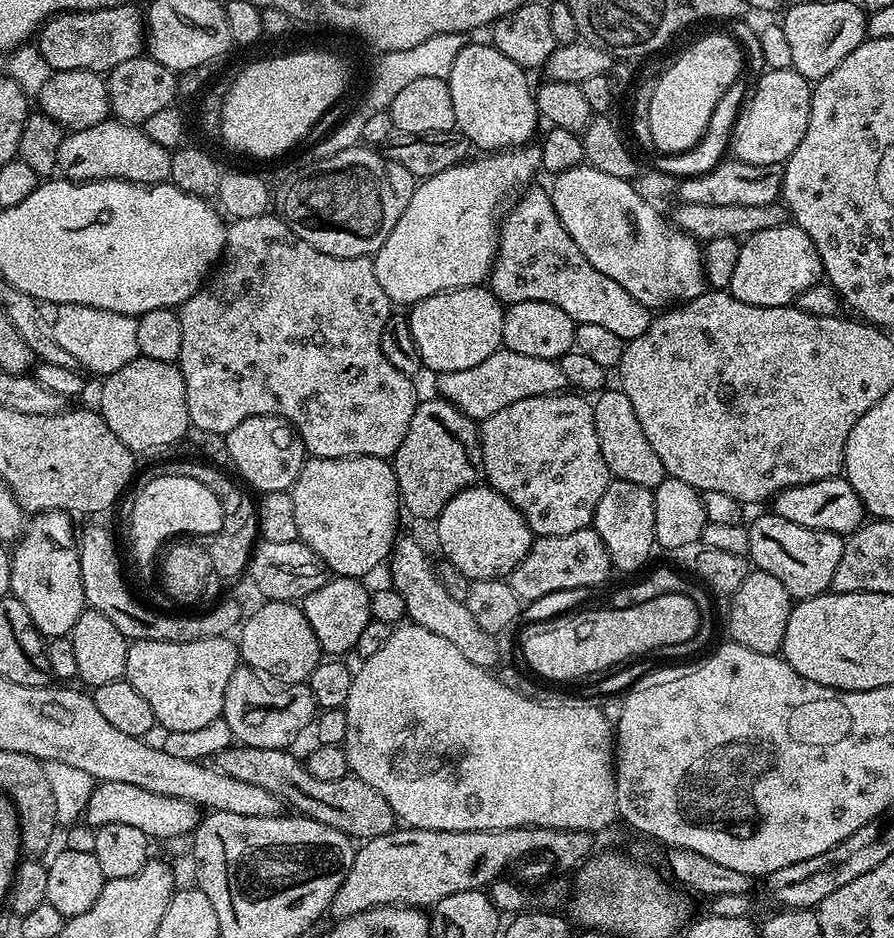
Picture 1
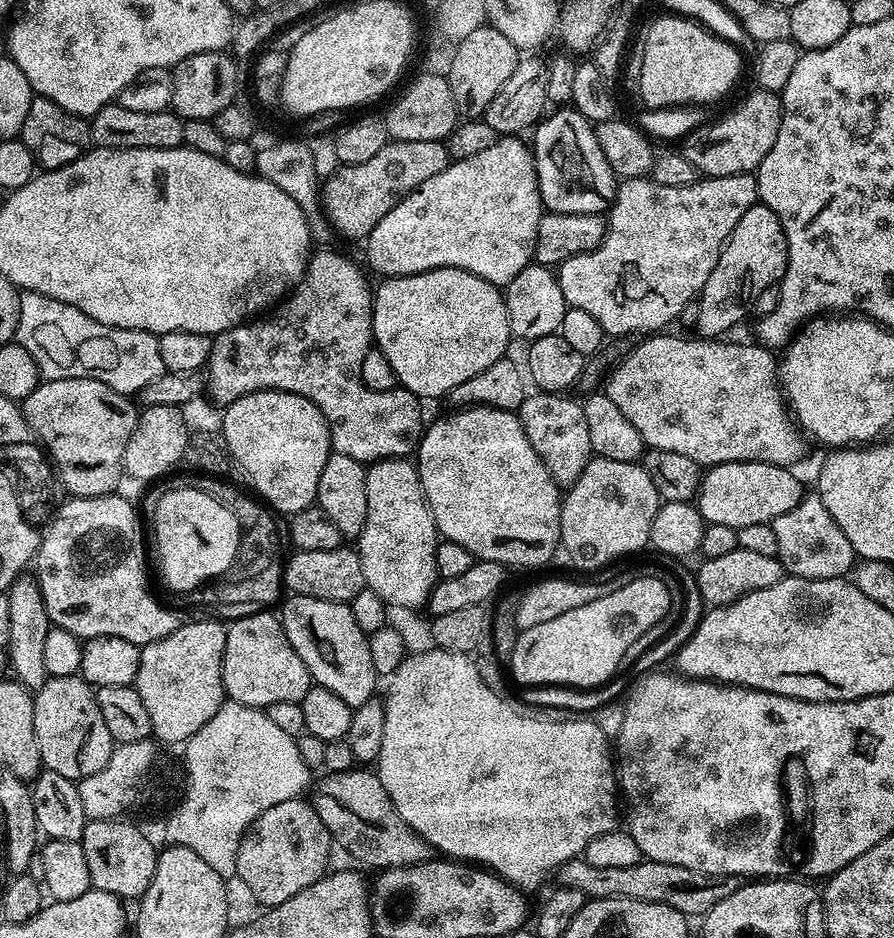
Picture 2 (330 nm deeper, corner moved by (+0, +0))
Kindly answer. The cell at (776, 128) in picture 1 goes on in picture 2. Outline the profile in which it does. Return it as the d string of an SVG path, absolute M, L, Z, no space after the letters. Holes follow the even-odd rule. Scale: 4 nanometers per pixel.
M755 91L721 120L714 121L712 125L709 123L695 134L684 137L684 157L686 162L694 162L697 173L705 177L729 176L743 172L752 174L762 162L762 158L770 154L770 146L774 146L774 138L778 138L780 98L775 92Z

